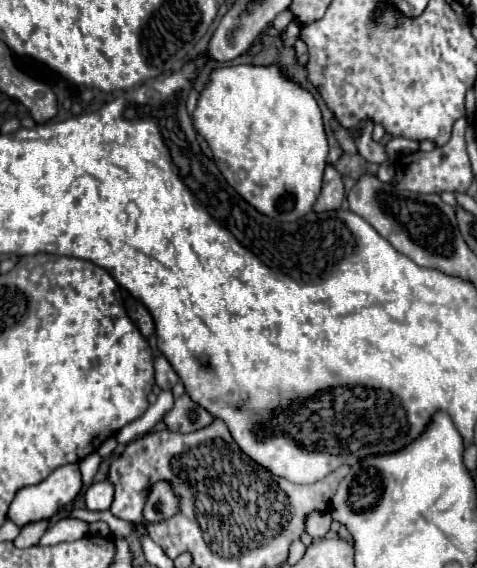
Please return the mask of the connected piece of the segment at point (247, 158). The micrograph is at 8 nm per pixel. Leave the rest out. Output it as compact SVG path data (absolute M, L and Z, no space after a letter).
M276 63L216 67L208 77L206 87L200 91L192 123L196 133L208 143L214 163L228 185L232 185L260 213L278 221L296 221L312 209L320 195L328 157L322 113L314 95L286 77Z

